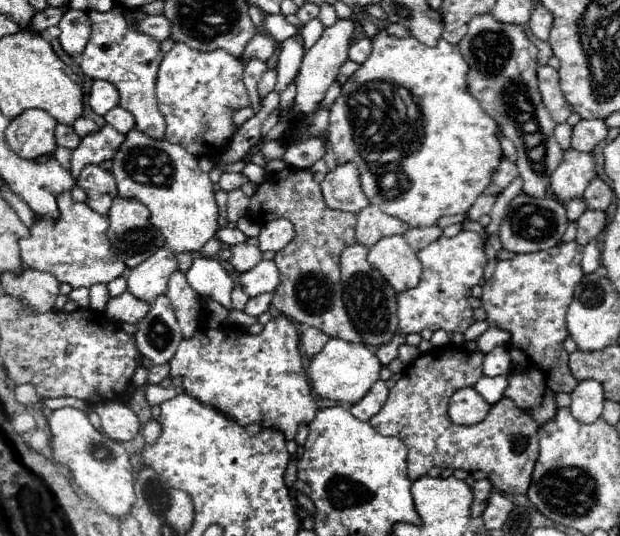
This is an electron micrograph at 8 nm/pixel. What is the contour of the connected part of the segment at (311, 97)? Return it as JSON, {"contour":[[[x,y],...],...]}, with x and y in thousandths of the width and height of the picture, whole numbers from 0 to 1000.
{"contour":[[[547,35],[537,50],[527,50],[518,65],[518,73],[492,95],[482,140],[476,147],[479,155],[479,177],[476,177],[476,211],[489,215],[489,211],[502,211],[511,203],[511,196],[518,192],[518,185],[524,181],[524,170],[531,166],[531,159],[544,147],[544,136],[550,129],[550,121],[563,110],[560,95],[566,88],[566,73],[573,62],[573,39],[569,35]]]}

